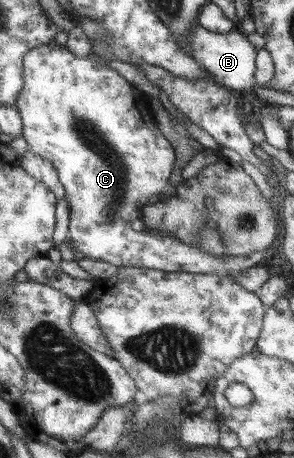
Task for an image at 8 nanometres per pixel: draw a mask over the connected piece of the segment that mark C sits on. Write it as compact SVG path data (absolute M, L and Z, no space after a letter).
M53 41L37 46L23 56L24 88L19 93L16 105L23 121L22 136L29 150L40 158L53 163L59 181L65 189L65 199L69 201L69 236L77 251L87 258L103 260L118 267L134 269L163 270L163 272L189 272L191 274L233 273L239 275L243 266L260 264L261 254L236 257L211 256L199 247L187 243L169 234L157 235L153 232L137 232L131 225L139 224L142 214L141 204L151 205L151 196L173 190L169 177L173 172L176 154L173 146L159 131L153 115L148 108L148 95L140 92L131 82L127 82L118 72L101 63L95 54L86 58L77 58L67 46Z

